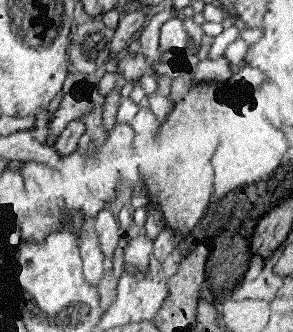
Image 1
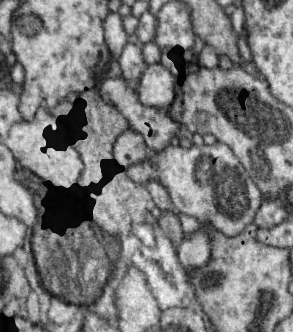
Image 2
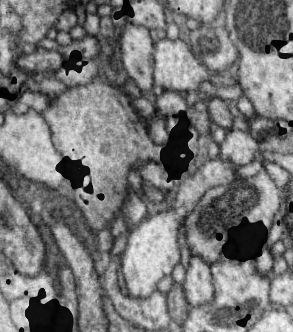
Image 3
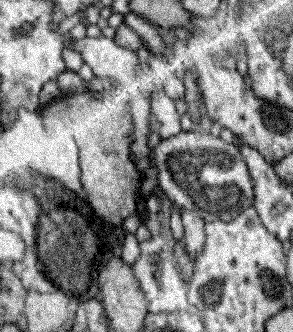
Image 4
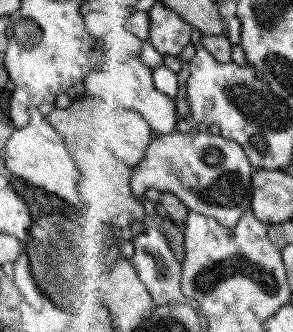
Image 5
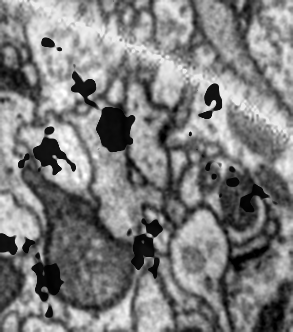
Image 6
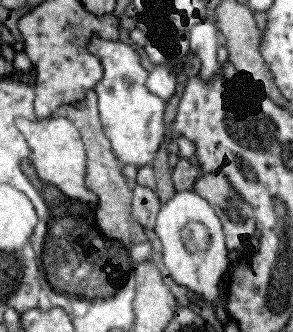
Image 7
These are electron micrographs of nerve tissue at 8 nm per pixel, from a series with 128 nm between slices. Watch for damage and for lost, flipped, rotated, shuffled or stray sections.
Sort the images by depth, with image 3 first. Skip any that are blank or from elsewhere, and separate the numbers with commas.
3, 1, 4, 5, 2, 6, 7

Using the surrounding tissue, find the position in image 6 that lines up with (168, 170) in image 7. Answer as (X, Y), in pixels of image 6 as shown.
(176, 174)

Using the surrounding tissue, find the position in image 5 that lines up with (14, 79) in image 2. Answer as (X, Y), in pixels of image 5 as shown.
(13, 86)

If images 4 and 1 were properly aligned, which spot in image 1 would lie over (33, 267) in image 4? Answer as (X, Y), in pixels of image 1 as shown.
(258, 275)

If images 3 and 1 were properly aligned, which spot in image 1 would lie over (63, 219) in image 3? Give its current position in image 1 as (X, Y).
(220, 223)

